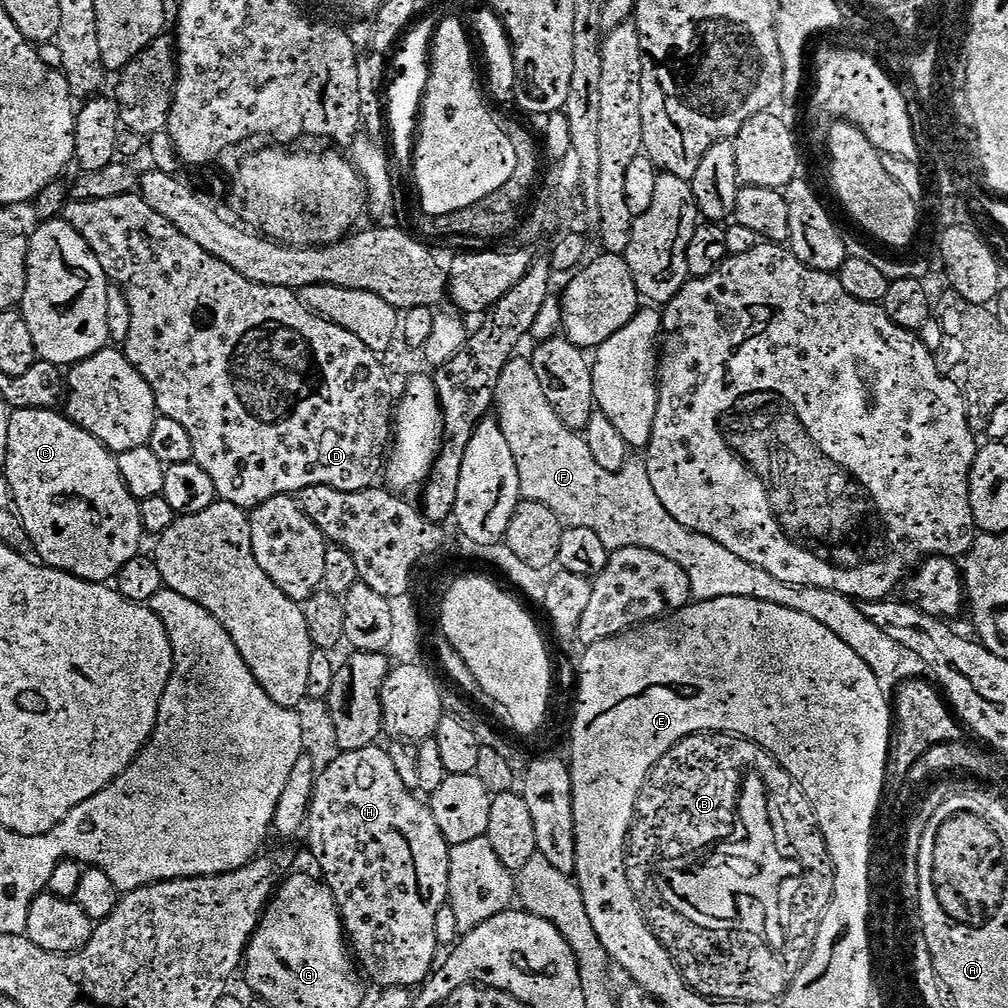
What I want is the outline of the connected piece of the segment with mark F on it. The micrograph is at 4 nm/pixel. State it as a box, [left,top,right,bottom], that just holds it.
[494,360,906,685]

